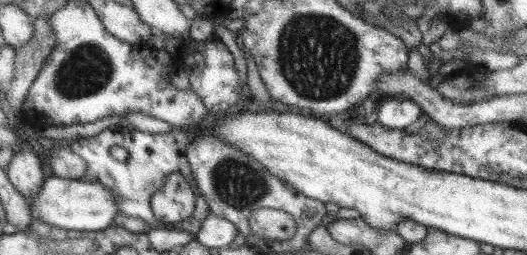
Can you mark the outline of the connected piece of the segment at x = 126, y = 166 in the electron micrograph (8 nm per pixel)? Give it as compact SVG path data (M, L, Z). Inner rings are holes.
M125 125L111 126L94 137L80 137L74 139L70 149L77 153L87 165L86 180L101 183L107 187L117 199L116 203L120 214L142 219L152 229L177 229L177 224L165 223L154 217L151 210L151 199L157 189L164 186L169 175L179 172L187 182L194 185L194 176L188 163L187 147L193 137L186 135L179 128L170 133L144 133L130 131ZM119 145L127 150L129 156L125 161L116 161L111 156L111 148Z

